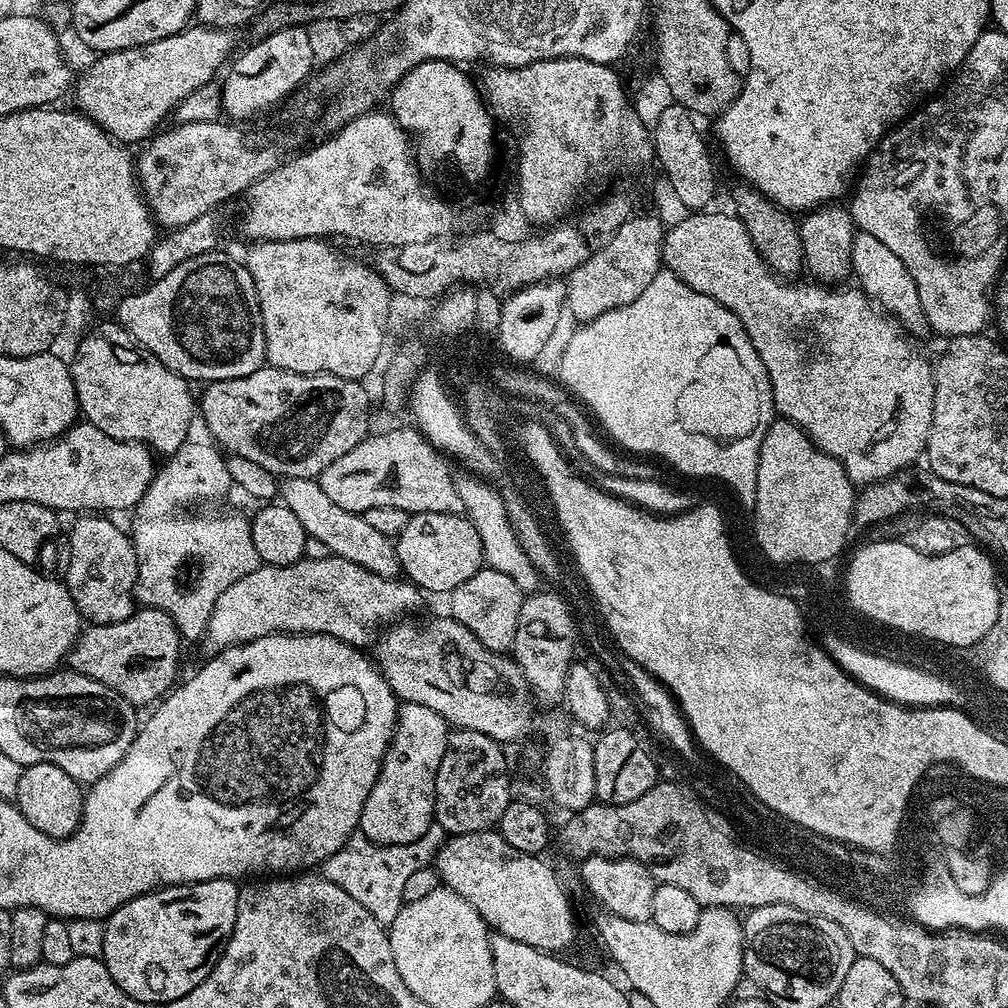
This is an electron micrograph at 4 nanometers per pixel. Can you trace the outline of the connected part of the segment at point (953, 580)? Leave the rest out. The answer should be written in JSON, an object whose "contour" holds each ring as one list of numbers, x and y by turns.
{"contour":[[887,539,864,542,852,560,847,561,846,568,852,571,852,600,872,616,922,632,940,632,940,640,972,640,972,632,984,632,990,618,998,618,1002,592,996,589,996,568,991,558,980,546,952,550,934,557,917,552,899,539]]}

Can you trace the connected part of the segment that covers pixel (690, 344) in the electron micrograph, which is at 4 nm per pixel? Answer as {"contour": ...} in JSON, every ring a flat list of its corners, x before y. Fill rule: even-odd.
{"contour":[[662,270,634,302,577,328,560,356,558,380,595,417,599,427,604,427,625,453,665,460,688,476,709,476,729,484,744,508,751,510,758,482,758,454,774,405,766,366,762,366,742,322,712,296,698,294,672,272]]}

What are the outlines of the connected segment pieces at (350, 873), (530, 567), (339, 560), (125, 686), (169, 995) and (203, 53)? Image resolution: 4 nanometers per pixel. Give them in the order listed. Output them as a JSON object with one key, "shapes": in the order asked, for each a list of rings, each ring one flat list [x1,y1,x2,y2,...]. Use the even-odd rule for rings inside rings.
{"shapes":[[[435,822,422,834,422,838,410,843,378,844,355,832,338,851,321,863,320,874,334,882,334,886,342,886,342,890,346,890,354,902,366,906,366,910,370,910,380,924,387,926,398,918,398,910,406,903,404,891,407,879,415,871,429,867,435,861,447,837,444,827]],[[467,470,457,471,454,476,454,490,458,490,458,498,464,507,463,515,467,516,474,530,478,530,478,538,482,538,485,565,494,570,502,570,502,574,510,574,510,578,518,582,525,594,534,593,541,587,542,577,536,571,534,562,526,558,526,550,522,550,518,534,514,534,514,526,510,526,501,489,497,486,496,489,492,484,495,483]],[[331,554,326,558,305,558,290,566,261,566,246,574,246,578,238,578,238,582,227,588,218,597,218,602,214,602,214,614,210,614,206,644,212,650,219,650,273,634,311,634,333,636,354,648,364,650,368,643,368,647,373,643,379,624,387,625,405,614,416,614,420,608,420,596,421,589,407,579,387,580,354,562,346,562,346,558]],[[140,606,130,618,122,622,88,624,81,627,79,636,68,651,66,664,71,671,82,674,86,678,94,678,94,682,102,682,102,686,114,690,125,704,152,706,177,683,176,667,180,664,180,644,182,645,182,637,170,614,166,614,160,608]],[[235,879,203,880,193,884,169,884,163,888,157,888,154,892,144,892,138,898,118,906,118,910,114,910,103,921,102,959,106,970,110,970,110,978,114,978,117,986,126,994,130,994,130,998,134,998,138,1002,146,1002,149,1006,163,1006,166,1002,174,1002,178,998,190,994,190,990,194,990,194,986,198,986,198,982,202,982,208,977,210,970,218,962,218,958,224,953,224,948,228,945,228,939,234,930,234,918,238,914,239,893,240,888]],[[189,26,158,42,97,55,96,61,75,77,75,107,125,146,147,141,165,123,163,120,175,113,190,90,217,79,216,71,233,55,232,36,223,28]]]}

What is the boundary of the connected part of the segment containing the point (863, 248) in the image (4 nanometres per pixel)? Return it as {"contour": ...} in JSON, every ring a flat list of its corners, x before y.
{"contour":[[857,231,852,251,852,276,868,299,899,321,913,337,920,338,926,332,928,323,922,310,922,301,918,298,918,286,914,286,914,278,910,278,910,270,906,270,906,266,902,266,902,258,874,238,874,234]]}

